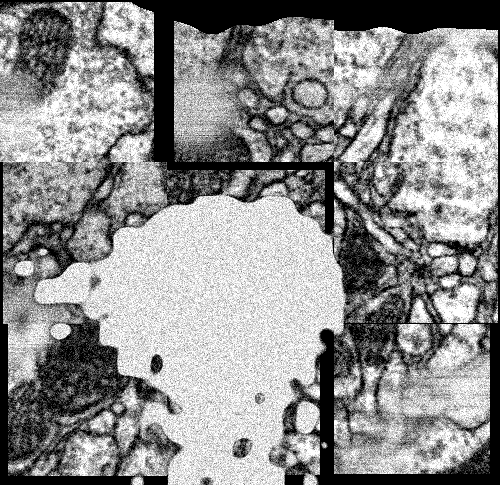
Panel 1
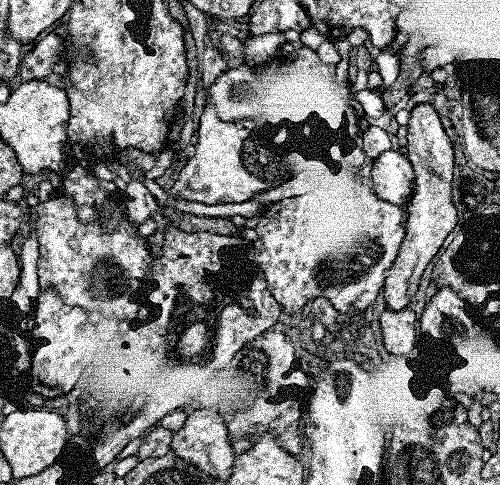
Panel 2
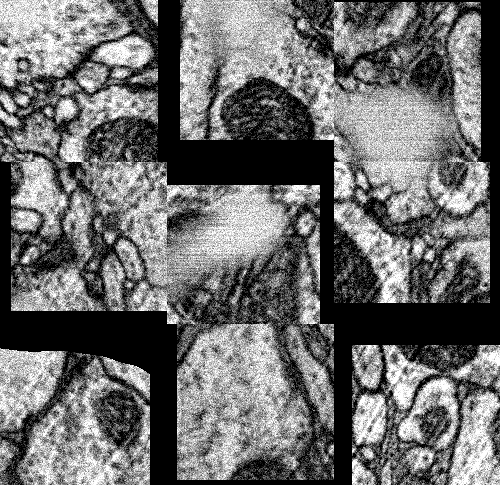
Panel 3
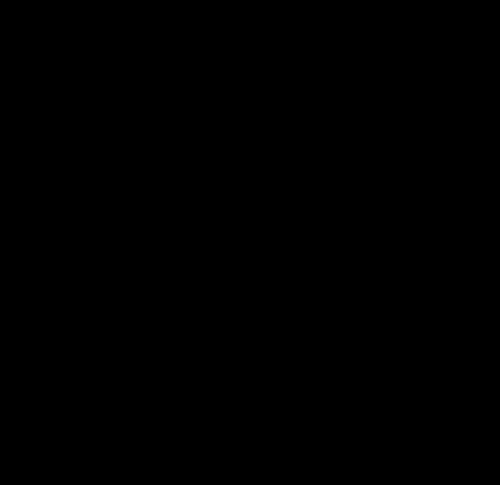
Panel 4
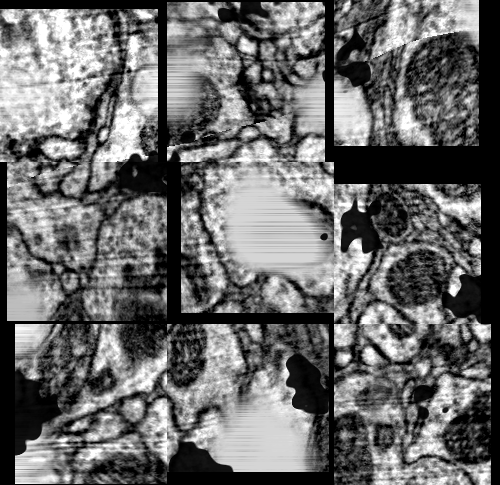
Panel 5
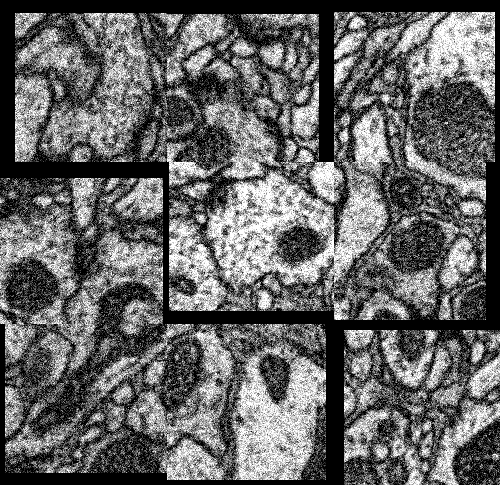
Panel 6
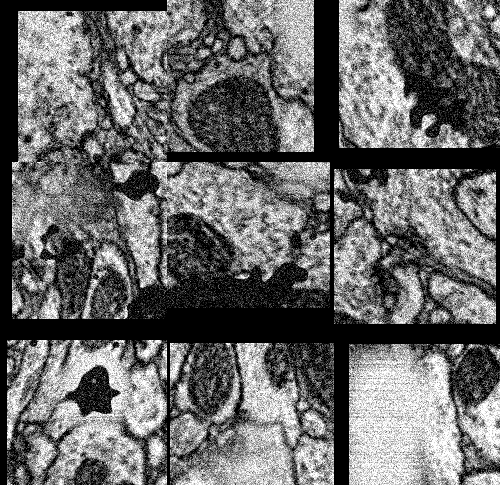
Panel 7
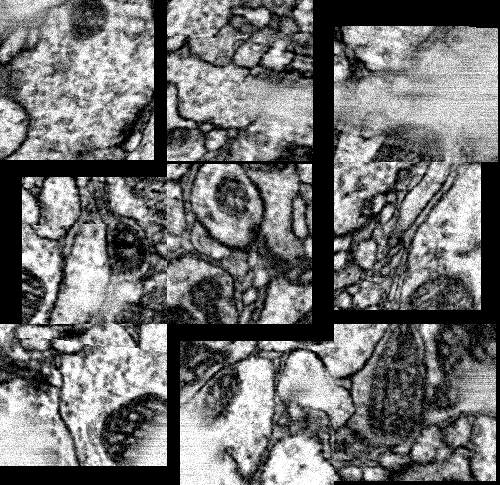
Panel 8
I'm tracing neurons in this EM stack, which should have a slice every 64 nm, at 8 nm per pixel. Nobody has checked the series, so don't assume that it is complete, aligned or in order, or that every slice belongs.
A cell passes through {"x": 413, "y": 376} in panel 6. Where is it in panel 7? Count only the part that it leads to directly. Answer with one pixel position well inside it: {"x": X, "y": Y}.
{"x": 107, "y": 303}

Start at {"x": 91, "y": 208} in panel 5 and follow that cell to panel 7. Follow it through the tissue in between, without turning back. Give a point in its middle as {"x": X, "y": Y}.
{"x": 472, "y": 309}

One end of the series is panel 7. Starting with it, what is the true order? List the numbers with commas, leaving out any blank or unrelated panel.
7, 1, 3, 8, 5, 2, 6

